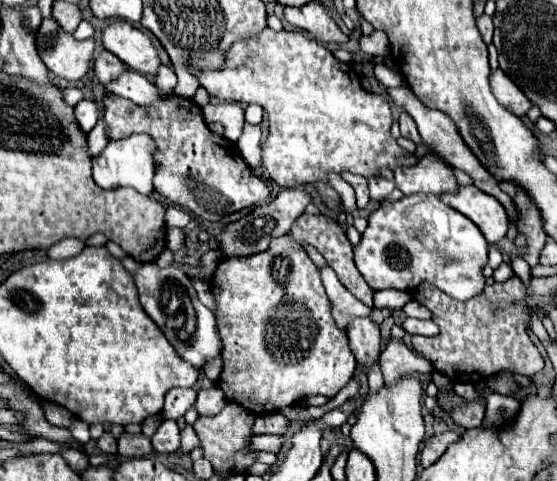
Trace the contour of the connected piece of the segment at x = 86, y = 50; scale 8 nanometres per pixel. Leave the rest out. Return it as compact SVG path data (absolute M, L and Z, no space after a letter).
M43 18L37 30L37 50L45 66L69 82L81 80L93 62L95 40L75 40L53 18Z

